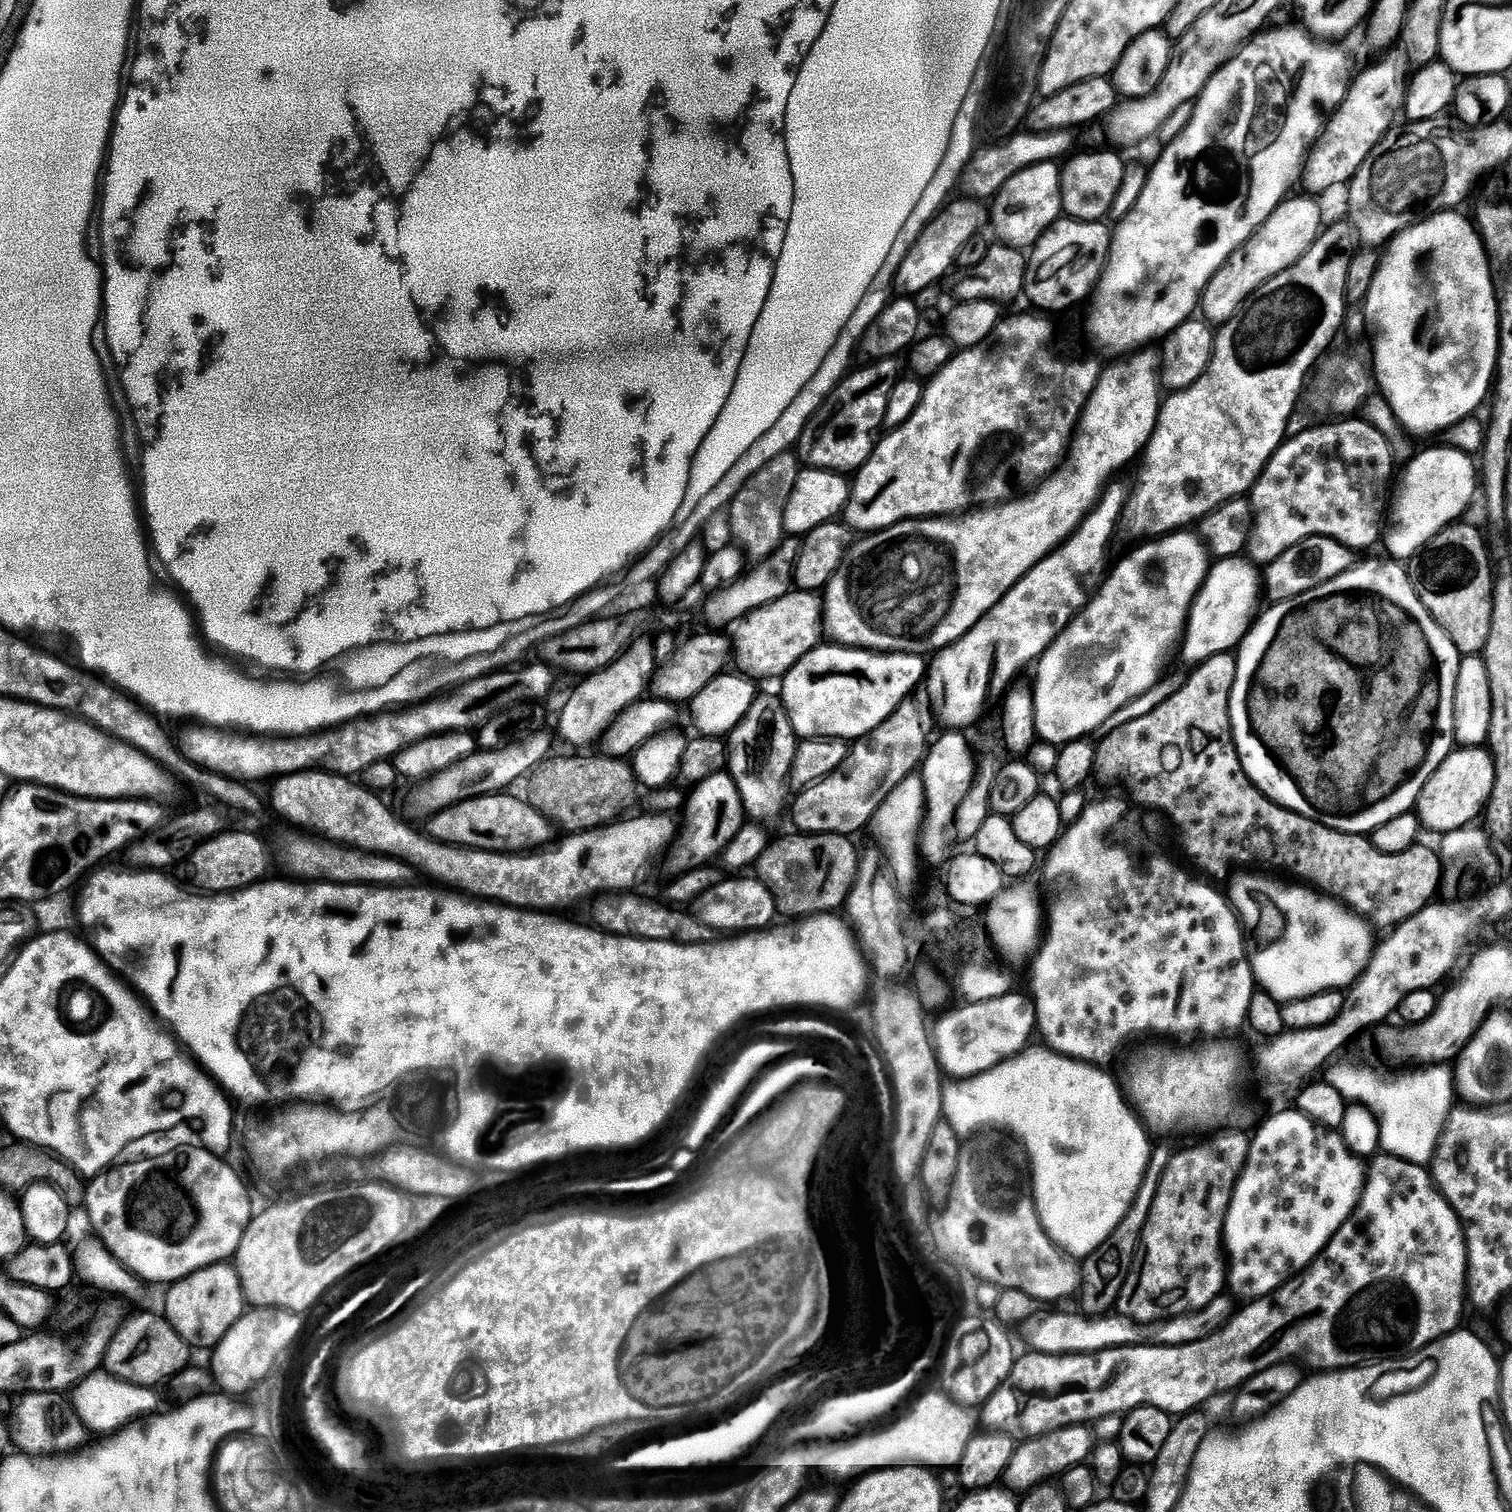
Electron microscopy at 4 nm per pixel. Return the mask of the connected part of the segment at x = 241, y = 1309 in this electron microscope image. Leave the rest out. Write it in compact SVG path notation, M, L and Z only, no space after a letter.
M231 1263L212 1264L208 1268L198 1270L190 1274L184 1280L175 1281L167 1289L166 1306L164 1316L168 1320L167 1327L179 1334L183 1340L193 1349L208 1348L215 1349L220 1343L220 1339L240 1321L241 1316L245 1315L246 1301L244 1298L244 1287L240 1285L240 1276Z

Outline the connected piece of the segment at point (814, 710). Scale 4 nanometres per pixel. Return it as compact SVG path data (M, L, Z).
M817 646L805 651L797 664L782 678L784 708L797 736L804 740L846 740L855 742L861 736L868 736L903 700L913 695L912 691L924 676L923 655L915 652L873 651L867 648L849 646Z

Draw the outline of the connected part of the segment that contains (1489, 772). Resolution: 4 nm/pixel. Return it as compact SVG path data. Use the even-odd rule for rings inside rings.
M1464 746L1452 751L1430 776L1423 781L1424 789L1416 803L1418 819L1427 831L1429 828L1439 834L1456 832L1459 828L1469 827L1475 821L1472 819L1487 809L1496 781L1496 761L1492 759L1491 751L1483 747Z

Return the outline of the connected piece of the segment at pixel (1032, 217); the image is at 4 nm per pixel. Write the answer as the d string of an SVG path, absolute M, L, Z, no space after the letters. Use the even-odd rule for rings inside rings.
M1055 163L1034 164L1014 174L1001 186L990 204L990 228L1012 248L1031 249L1061 219L1060 173ZM992 205L992 206L991 206Z

